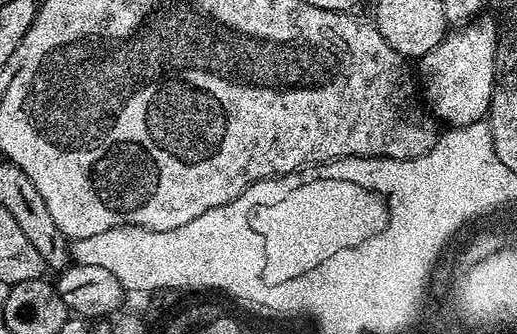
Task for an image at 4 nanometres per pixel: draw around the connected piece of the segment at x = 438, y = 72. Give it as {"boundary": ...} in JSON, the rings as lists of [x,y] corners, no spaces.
{"boundary":[[[478,16],[468,25],[450,28],[445,38],[415,65],[419,89],[430,113],[449,127],[470,125],[489,112],[493,98],[493,77],[497,74],[497,38],[499,25],[495,20]]]}

